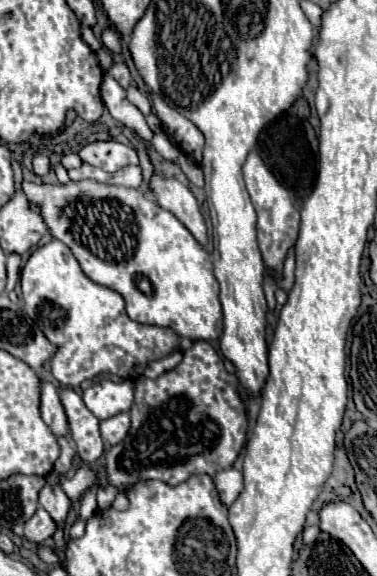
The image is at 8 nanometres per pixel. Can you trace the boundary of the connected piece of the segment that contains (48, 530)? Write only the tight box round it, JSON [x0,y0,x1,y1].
[24,509,54,545]

